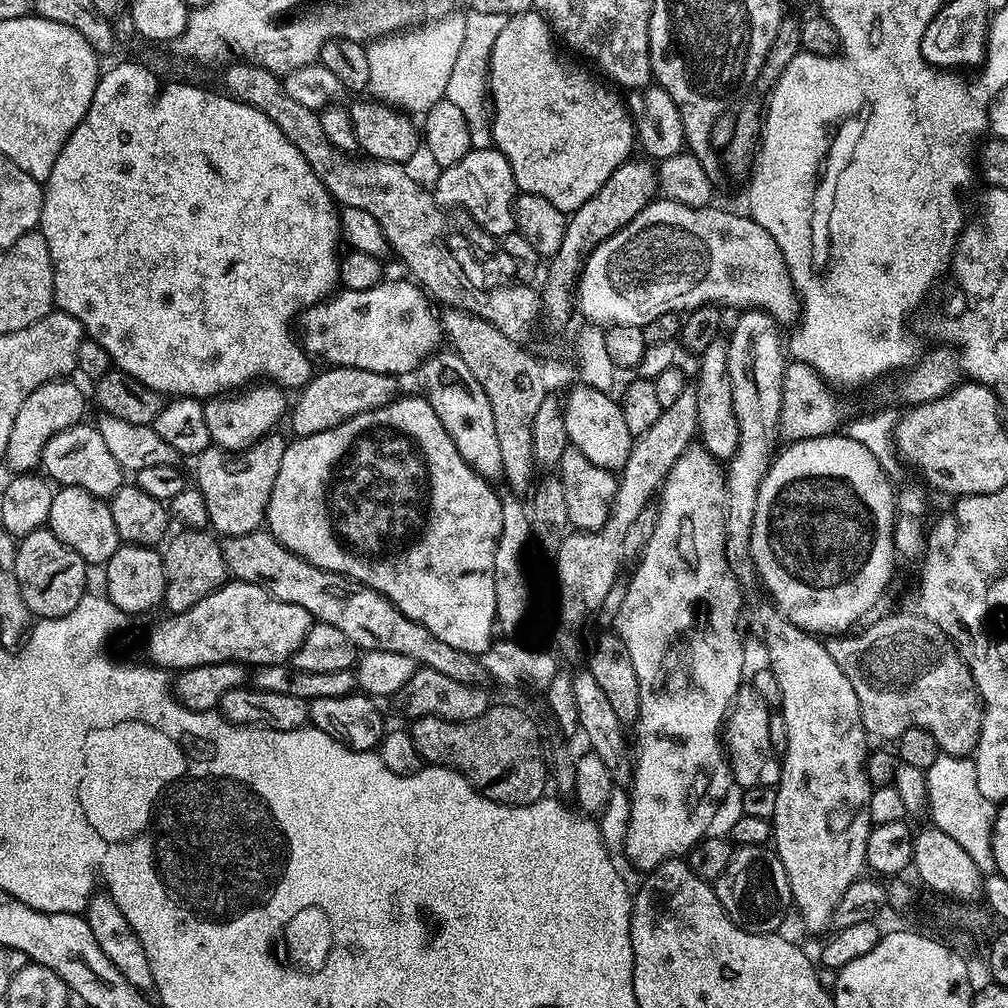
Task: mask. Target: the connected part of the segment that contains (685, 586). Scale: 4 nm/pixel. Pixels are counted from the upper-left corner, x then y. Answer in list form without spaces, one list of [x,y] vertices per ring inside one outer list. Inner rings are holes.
[[[693,446],[684,451],[678,458],[678,462],[674,462],[674,466],[670,470],[670,474],[664,479],[664,487],[660,489],[658,493],[658,507],[660,514],[658,516],[658,526],[654,526],[654,535],[648,539],[648,544],[638,556],[638,562],[640,565],[636,568],[636,573],[632,576],[632,581],[628,584],[628,593],[624,596],[624,601],[620,604],[620,613],[616,616],[616,625],[614,625],[615,631],[622,638],[622,642],[626,642],[626,650],[630,652],[631,661],[634,664],[634,671],[638,678],[638,691],[641,694],[641,704],[638,714],[634,721],[634,727],[636,727],[636,740],[634,736],[634,759],[632,762],[632,782],[630,785],[630,791],[632,791],[632,801],[628,804],[628,829],[624,832],[624,852],[628,855],[628,860],[634,867],[640,871],[640,874],[647,874],[653,872],[658,865],[667,860],[674,860],[683,857],[690,849],[696,845],[700,840],[703,840],[705,836],[709,835],[710,829],[708,828],[712,824],[712,819],[716,816],[716,811],[720,808],[720,800],[724,800],[728,796],[728,791],[734,788],[734,781],[732,778],[732,766],[726,759],[726,748],[722,743],[722,729],[725,727],[728,719],[728,713],[731,709],[732,702],[736,698],[736,693],[740,691],[742,687],[742,681],[740,679],[744,676],[744,644],[740,641],[740,632],[736,627],[741,627],[742,624],[742,612],[740,616],[740,591],[742,591],[742,585],[739,580],[734,578],[734,574],[730,570],[730,566],[726,562],[726,550],[724,549],[724,509],[728,506],[728,490],[726,487],[726,476],[722,471],[721,465],[713,459],[712,455],[707,452],[702,446]]]

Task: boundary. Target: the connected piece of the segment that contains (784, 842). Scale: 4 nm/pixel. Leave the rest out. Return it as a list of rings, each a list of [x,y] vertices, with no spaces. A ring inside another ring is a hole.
[[[771,602],[756,604],[752,613],[747,613],[746,628],[764,643],[768,651],[767,667],[772,669],[778,686],[781,687],[779,711],[786,718],[786,738],[788,745],[782,754],[780,783],[776,788],[778,803],[772,815],[772,840],[774,851],[786,870],[790,882],[794,912],[812,932],[820,932],[828,923],[833,923],[836,908],[842,902],[846,890],[859,880],[866,865],[866,838],[870,821],[868,803],[873,786],[865,772],[866,733],[858,694],[850,686],[850,678],[838,670],[838,662],[830,658],[827,643],[820,644],[815,635],[805,632]]]

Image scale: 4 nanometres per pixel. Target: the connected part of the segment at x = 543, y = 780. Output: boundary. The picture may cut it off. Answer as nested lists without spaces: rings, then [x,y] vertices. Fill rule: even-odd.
[[[500,704],[497,708],[489,707],[486,714],[473,720],[417,716],[411,724],[413,744],[421,759],[466,777],[483,796],[500,804],[532,804],[545,795],[550,768],[544,765],[542,732],[537,721],[532,721],[522,709]]]

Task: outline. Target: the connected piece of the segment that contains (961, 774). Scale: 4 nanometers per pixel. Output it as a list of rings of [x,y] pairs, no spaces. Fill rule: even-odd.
[[[941,753],[934,760],[934,765],[926,769],[925,778],[928,796],[926,806],[930,810],[931,823],[948,834],[969,854],[981,875],[993,875],[996,872],[996,863],[992,850],[992,830],[997,807],[978,788],[975,761],[968,756]]]

